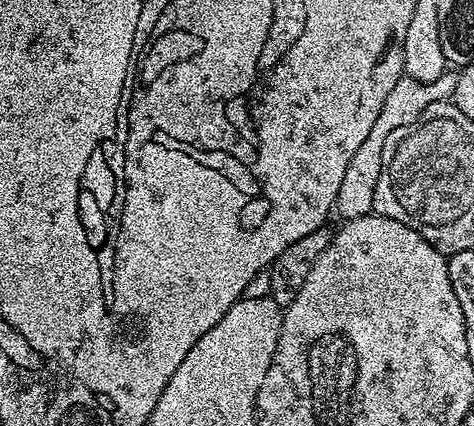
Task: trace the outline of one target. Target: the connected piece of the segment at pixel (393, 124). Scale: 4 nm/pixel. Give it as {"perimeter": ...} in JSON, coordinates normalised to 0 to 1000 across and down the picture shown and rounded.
{"perimeter":[[[943,167],[932,171],[924,185],[911,185],[903,195],[886,195],[886,185],[869,185],[850,176],[835,195],[835,204],[827,204],[819,232],[810,232],[810,251],[802,261],[802,272],[793,277],[785,308],[776,308],[768,336],[759,336],[751,364],[743,364],[743,383],[734,383],[734,401],[726,401],[726,423],[717,427],[709,484],[715,512],[741,519],[789,498],[793,430],[802,420],[802,392],[810,373],[810,333],[819,329],[819,317],[827,317],[827,308],[838,308],[844,298],[861,298],[861,289],[878,289],[878,279],[886,279],[886,261],[911,251],[911,242],[949,237],[962,214],[964,192],[966,171]]]}

